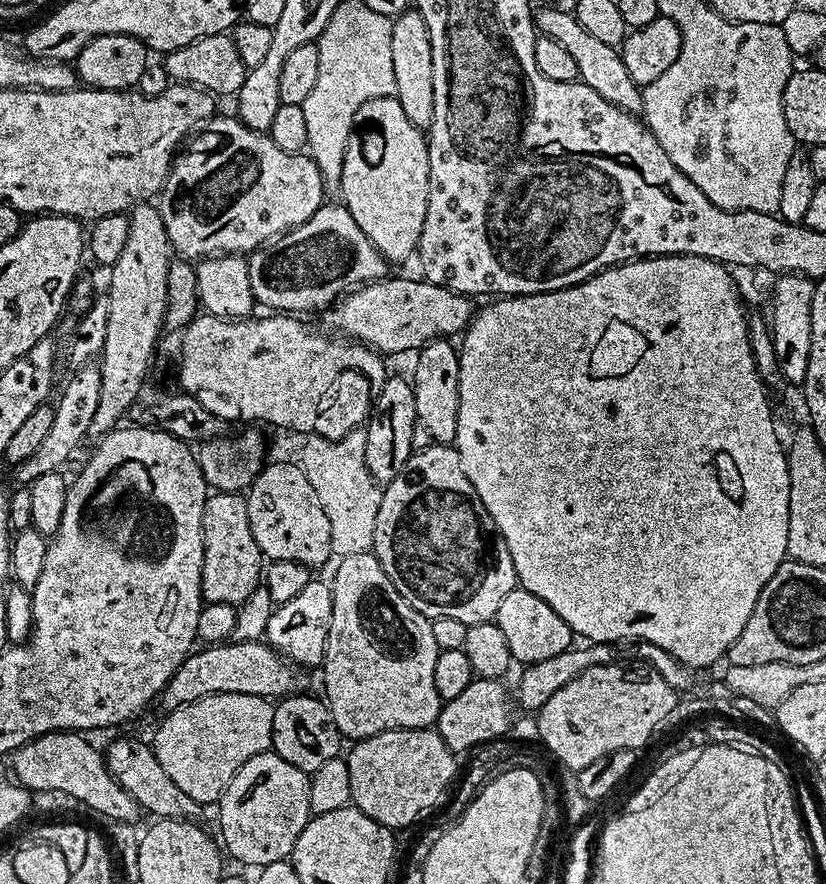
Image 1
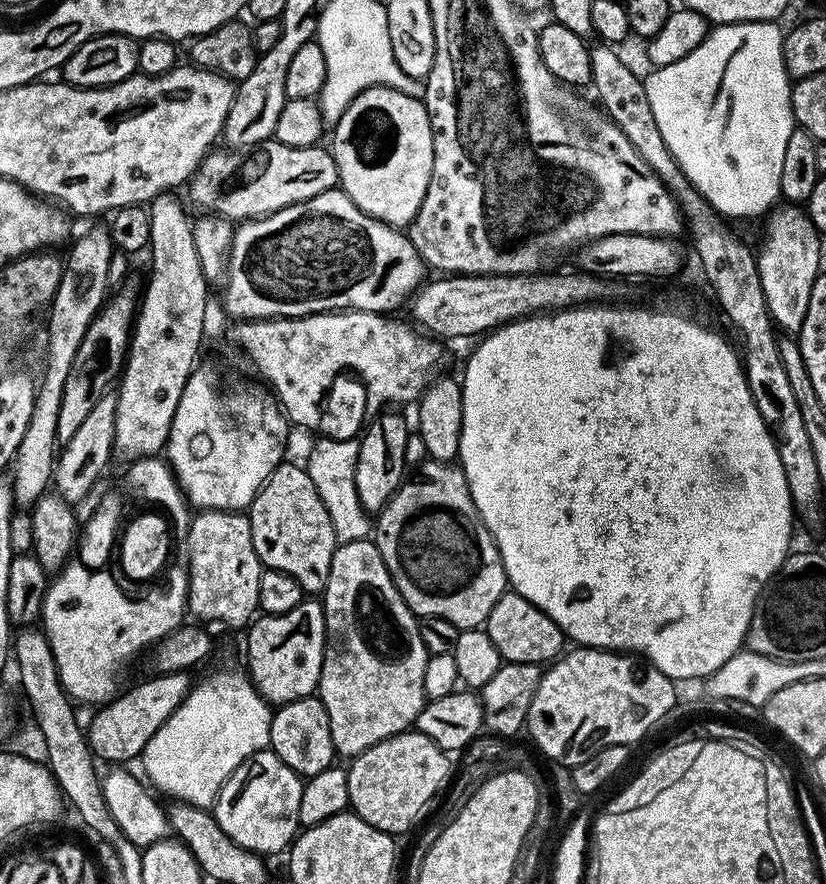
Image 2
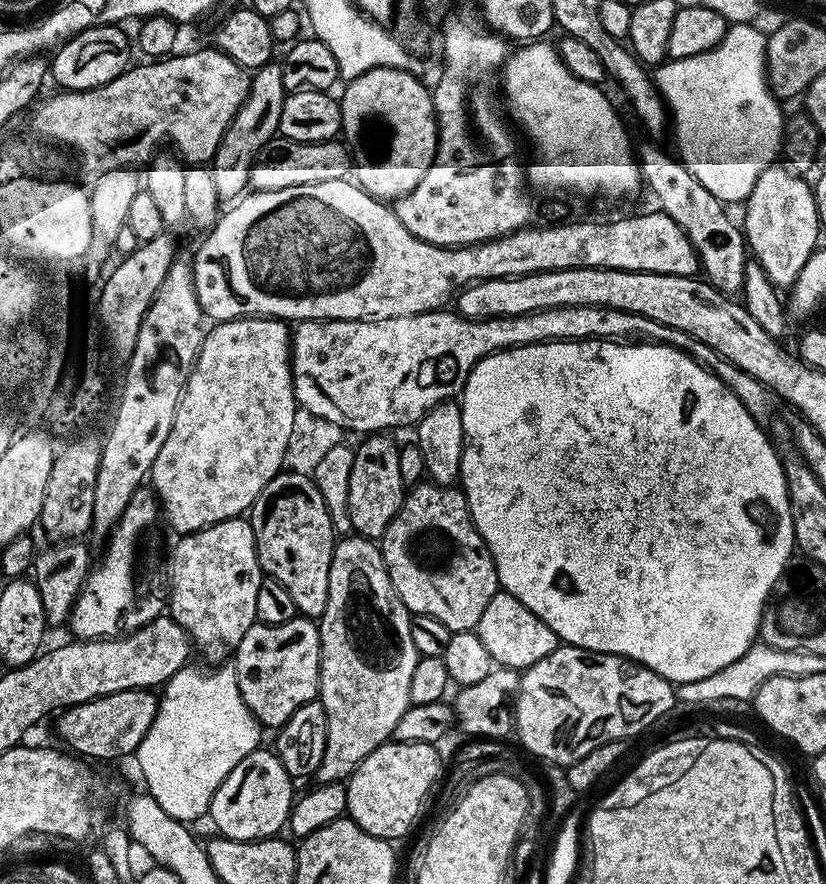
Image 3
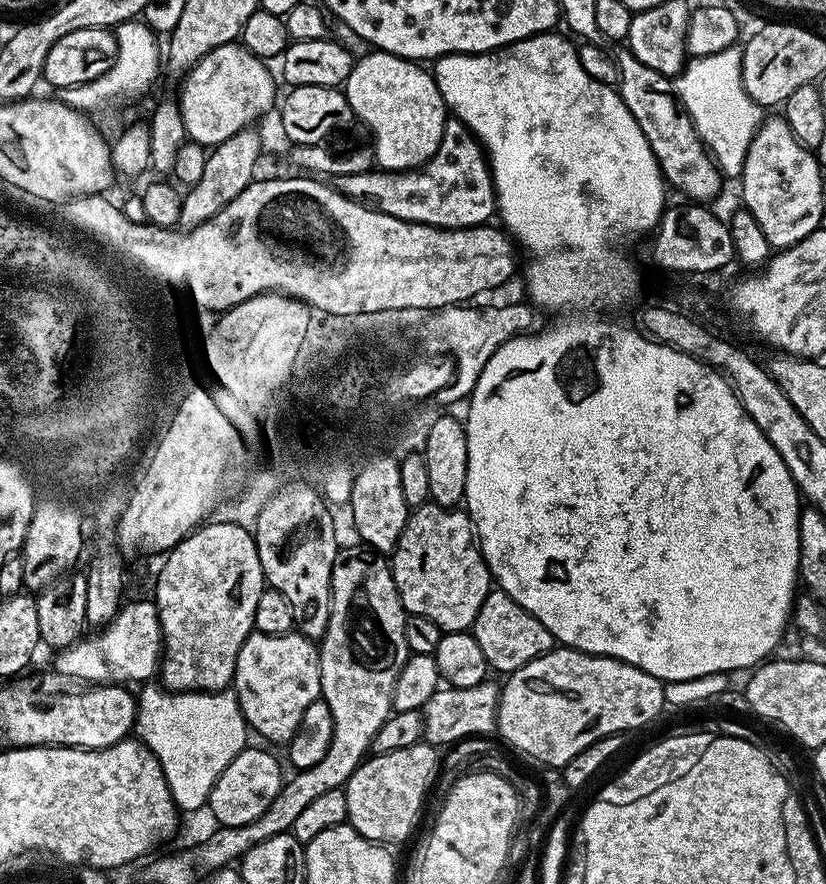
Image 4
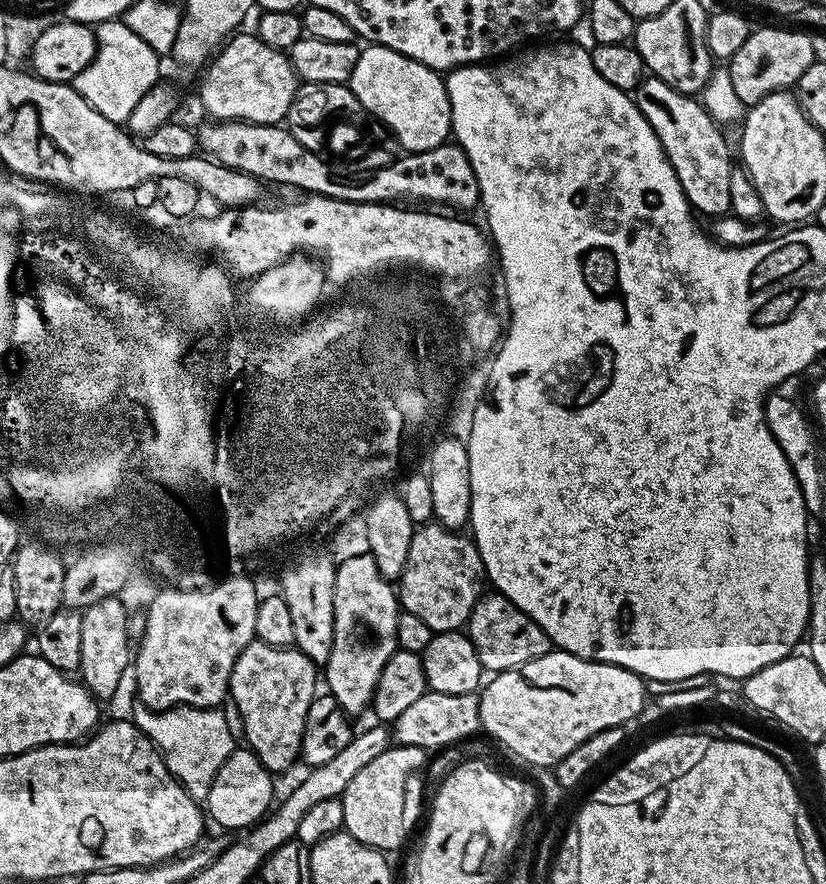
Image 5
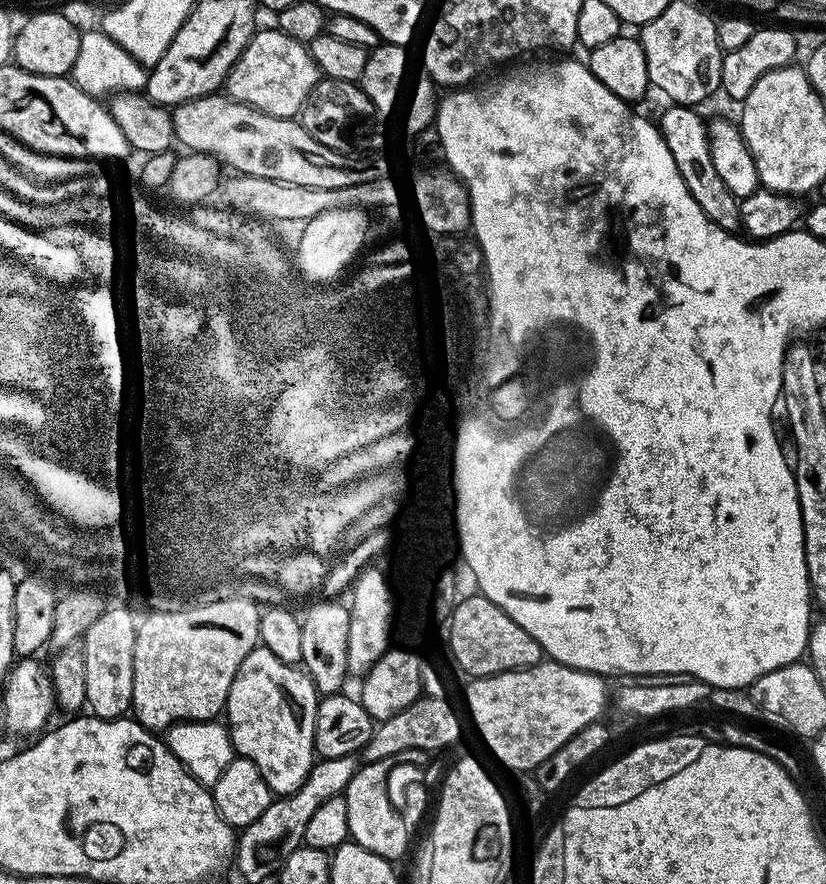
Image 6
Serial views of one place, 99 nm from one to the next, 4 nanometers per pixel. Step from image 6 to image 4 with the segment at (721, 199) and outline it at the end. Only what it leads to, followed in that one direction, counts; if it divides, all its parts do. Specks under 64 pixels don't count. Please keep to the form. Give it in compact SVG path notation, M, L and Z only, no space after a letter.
M627 50L615 53L616 79L622 102L626 102L626 110L634 114L634 122L646 134L646 142L650 142L650 150L658 162L660 172L669 185L672 184L687 199L692 202L712 202L720 192L722 173L716 167L705 148L700 135L696 132L690 114L684 108L684 103L676 95L676 85L671 79L658 70L650 70L650 66L642 66L638 58Z

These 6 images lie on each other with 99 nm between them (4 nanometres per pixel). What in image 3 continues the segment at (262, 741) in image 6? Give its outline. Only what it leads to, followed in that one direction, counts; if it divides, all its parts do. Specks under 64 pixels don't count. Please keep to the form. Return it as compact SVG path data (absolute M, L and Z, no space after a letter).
M296 615L290 622L250 626L234 651L238 690L265 729L279 730L306 702L320 694L320 629L315 619Z

